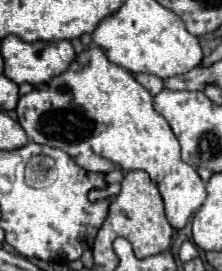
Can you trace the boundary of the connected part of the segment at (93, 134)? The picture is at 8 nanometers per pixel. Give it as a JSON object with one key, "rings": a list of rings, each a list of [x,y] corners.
{"rings":[[[102,47],[84,49],[62,75],[50,79],[46,89],[22,95],[16,113],[28,139],[66,151],[86,171],[146,171],[160,189],[166,217],[176,229],[184,227],[206,199],[204,181],[180,159],[176,135],[168,121],[154,111],[152,95],[130,71],[110,63]]]}

